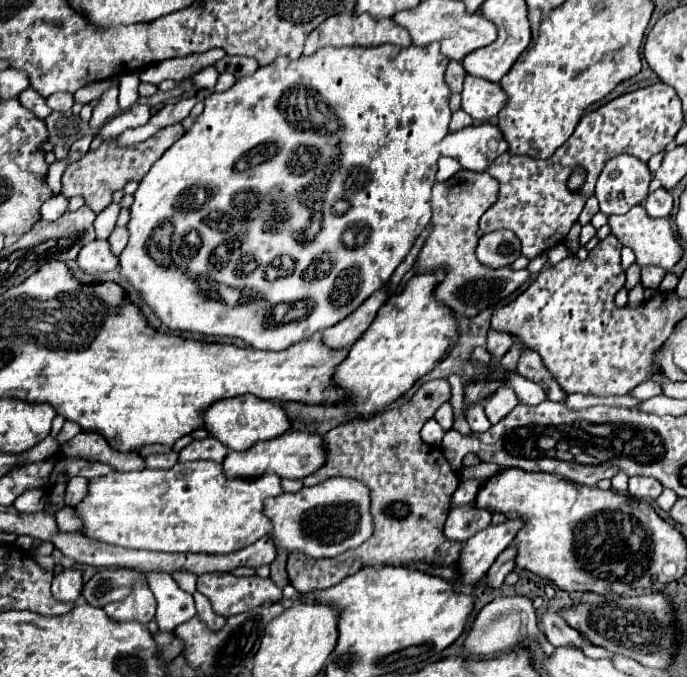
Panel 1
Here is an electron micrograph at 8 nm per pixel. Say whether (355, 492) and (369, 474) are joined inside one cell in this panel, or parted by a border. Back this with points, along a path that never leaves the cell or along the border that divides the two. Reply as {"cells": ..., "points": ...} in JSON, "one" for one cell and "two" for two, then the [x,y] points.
{"cells":"two","points":[[375,527],[374,519],[370,512],[370,489],[364,483],[350,477],[331,477],[317,484]]}

